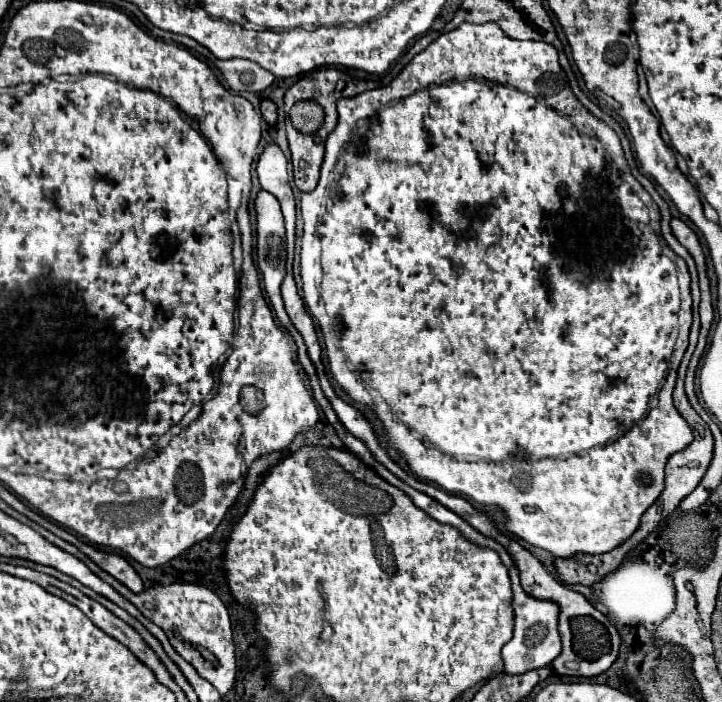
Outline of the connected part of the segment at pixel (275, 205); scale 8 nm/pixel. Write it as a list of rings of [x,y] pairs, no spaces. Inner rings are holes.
[[[260,189],[258,195],[256,195],[256,201],[254,201],[254,209],[256,209],[256,239],[258,239],[256,253],[258,253],[258,269],[262,271],[262,277],[264,277],[264,289],[266,289],[266,293],[268,293],[268,297],[270,297],[270,303],[272,303],[272,307],[274,307],[274,311],[276,311],[278,321],[288,329],[288,333],[290,333],[290,335],[294,337],[294,341],[296,341],[296,347],[298,347],[298,363],[302,365],[302,369],[304,369],[304,373],[306,373],[306,377],[308,377],[308,381],[310,381],[314,399],[316,399],[320,405],[328,407],[328,401],[326,401],[326,397],[322,395],[322,389],[320,389],[320,383],[318,383],[318,377],[316,377],[316,369],[314,369],[314,365],[312,365],[312,361],[308,359],[306,345],[304,345],[300,333],[298,333],[298,331],[294,329],[294,325],[290,323],[288,313],[286,313],[286,309],[284,309],[284,303],[282,303],[282,297],[280,297],[280,283],[282,283],[284,273],[286,273],[286,269],[284,269],[284,265],[286,265],[286,233],[284,233],[284,217],[282,217],[282,211],[280,211],[280,203],[278,203],[278,199],[276,199],[272,193]]]

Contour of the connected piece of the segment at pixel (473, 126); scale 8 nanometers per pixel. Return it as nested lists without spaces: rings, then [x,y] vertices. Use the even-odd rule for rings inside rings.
[[[462,23],[458,29],[442,33],[434,43],[430,43],[424,51],[420,51],[392,79],[390,85],[384,85],[384,87],[378,87],[372,91],[364,91],[354,97],[342,97],[338,101],[338,125],[328,135],[324,143],[325,153],[318,187],[314,191],[306,193],[306,197],[302,197],[304,207],[300,205],[302,221],[304,221],[302,251],[300,251],[300,275],[303,300],[314,319],[318,319],[318,326],[324,335],[324,343],[326,343],[330,373],[336,379],[336,383],[348,393],[348,397],[354,403],[376,407],[376,415],[382,421],[382,427],[388,437],[388,445],[400,453],[400,457],[406,461],[406,465],[418,477],[424,477],[424,479],[436,483],[444,491],[470,497],[472,501],[476,501],[480,505],[498,507],[506,515],[506,529],[510,533],[518,535],[520,539],[524,539],[526,543],[540,547],[540,549],[546,549],[546,551],[554,553],[556,557],[570,557],[580,551],[582,553],[606,553],[606,551],[614,549],[616,545],[620,545],[622,541],[626,541],[626,537],[630,537],[632,531],[638,527],[642,513],[662,493],[664,465],[666,465],[668,457],[672,453],[684,449],[692,441],[690,427],[686,427],[684,417],[672,405],[674,377],[676,377],[676,369],[682,361],[682,355],[688,347],[688,337],[682,337],[682,335],[678,337],[680,287],[678,287],[678,279],[676,279],[676,265],[674,265],[674,261],[670,261],[662,253],[662,247],[658,241],[660,209],[652,201],[652,197],[646,193],[646,189],[630,173],[630,167],[624,159],[624,151],[620,147],[620,139],[614,133],[614,129],[608,127],[596,115],[592,115],[572,93],[568,77],[558,63],[556,47],[550,43],[544,43],[544,41],[520,41],[520,39],[506,37],[506,33],[496,23],[484,23],[484,25]],[[578,129],[582,129],[584,133],[590,133],[590,135],[594,133],[602,141],[604,147],[600,145],[600,141],[596,137],[582,135],[582,131],[578,131]],[[604,149],[616,161],[618,169],[624,173],[624,179],[630,185],[620,177],[616,165],[606,159]],[[536,309],[542,309],[542,311],[540,311],[538,321],[532,321],[530,317],[536,315]],[[508,385],[516,387],[514,397],[512,395],[508,397]]]

